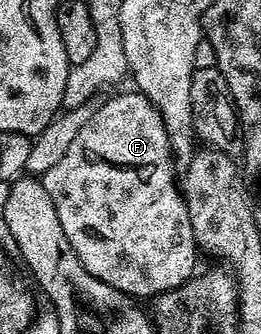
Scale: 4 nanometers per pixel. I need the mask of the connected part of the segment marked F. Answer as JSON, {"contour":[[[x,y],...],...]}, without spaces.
{"contour":[[[129,90],[121,96],[110,97],[101,108],[97,107],[86,122],[86,126],[82,126],[82,130],[74,134],[74,142],[70,142],[70,150],[66,150],[64,157],[59,159],[54,166],[50,166],[50,170],[42,173],[42,180],[44,180],[43,195],[49,196],[54,202],[54,210],[58,210],[58,222],[62,222],[62,230],[66,230],[66,238],[74,254],[78,254],[82,266],[86,266],[86,270],[90,270],[94,278],[122,290],[127,296],[133,298],[141,298],[140,296],[155,298],[161,292],[171,292],[173,288],[182,286],[191,280],[197,271],[198,245],[194,238],[194,226],[190,226],[190,214],[184,201],[181,185],[178,183],[178,169],[176,161],[172,159],[172,147],[168,141],[166,126],[162,122],[160,111],[142,93]]]}

